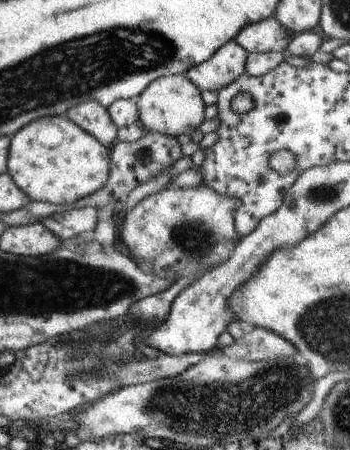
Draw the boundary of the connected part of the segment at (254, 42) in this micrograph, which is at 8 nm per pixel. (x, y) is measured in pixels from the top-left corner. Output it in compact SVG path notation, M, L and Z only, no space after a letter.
M268 18L260 23L244 27L232 41L240 45L247 54L264 51L280 52L291 41L289 34L276 19Z

